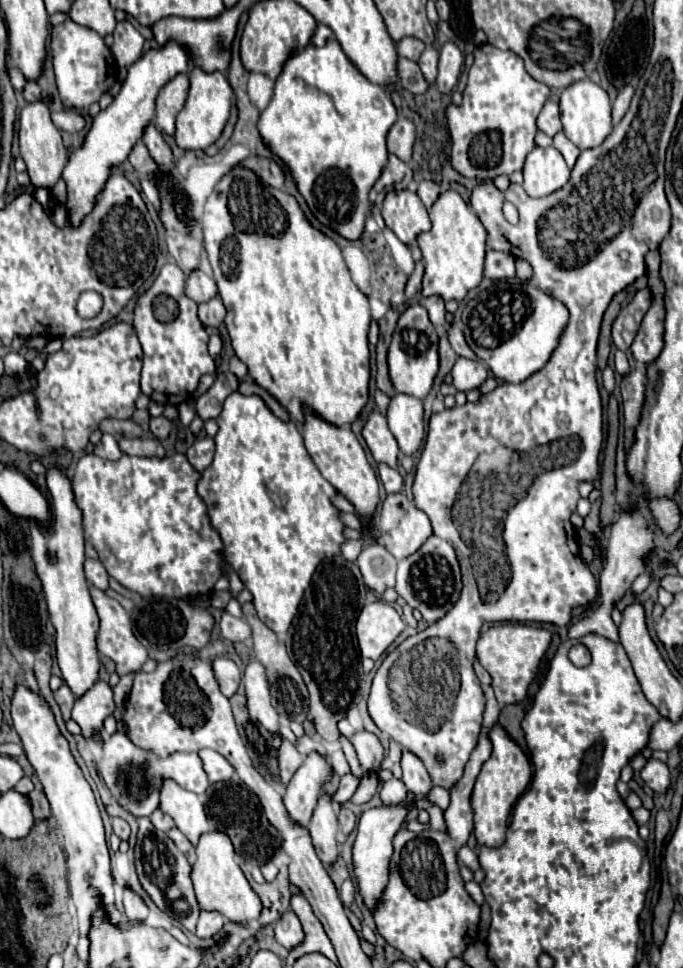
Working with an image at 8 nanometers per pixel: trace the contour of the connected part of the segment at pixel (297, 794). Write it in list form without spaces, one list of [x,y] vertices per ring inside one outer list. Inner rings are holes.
[[[310,752],[304,764],[292,776],[284,794],[284,804],[286,804],[288,814],[300,826],[306,826],[310,822],[312,812],[318,804],[320,792],[324,784],[332,780],[332,776],[334,776],[332,766],[328,764],[326,756],[318,752]]]

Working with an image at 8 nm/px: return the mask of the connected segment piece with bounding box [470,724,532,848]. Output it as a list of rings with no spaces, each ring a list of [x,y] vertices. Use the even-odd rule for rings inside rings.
[[[500,724],[494,726],[490,732],[492,740],[492,756],[484,762],[482,772],[476,778],[472,796],[470,796],[470,806],[474,812],[474,836],[480,846],[490,846],[498,848],[504,844],[506,838],[506,828],[508,828],[508,816],[512,812],[514,802],[518,796],[528,788],[532,780],[532,770],[530,770],[530,760],[526,754],[506,736]]]

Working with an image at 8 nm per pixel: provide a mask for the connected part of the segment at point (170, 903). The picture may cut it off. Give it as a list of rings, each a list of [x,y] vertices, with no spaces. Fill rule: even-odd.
[[[138,818],[138,842],[136,842],[136,870],[144,890],[150,894],[154,904],[164,910],[168,916],[176,918],[190,932],[196,932],[196,922],[200,916],[200,906],[194,896],[194,886],[190,880],[190,864],[186,856],[176,848],[166,832],[160,832],[152,826],[148,818]]]

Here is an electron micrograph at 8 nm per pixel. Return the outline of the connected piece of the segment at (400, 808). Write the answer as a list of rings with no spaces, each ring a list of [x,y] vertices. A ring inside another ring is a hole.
[[[398,802],[398,804],[382,804],[378,808],[370,808],[362,814],[358,822],[358,836],[354,842],[354,876],[356,876],[356,886],[364,896],[366,906],[372,910],[378,898],[382,896],[386,882],[388,882],[388,864],[392,856],[392,838],[396,832],[402,828],[406,822],[410,804]]]

